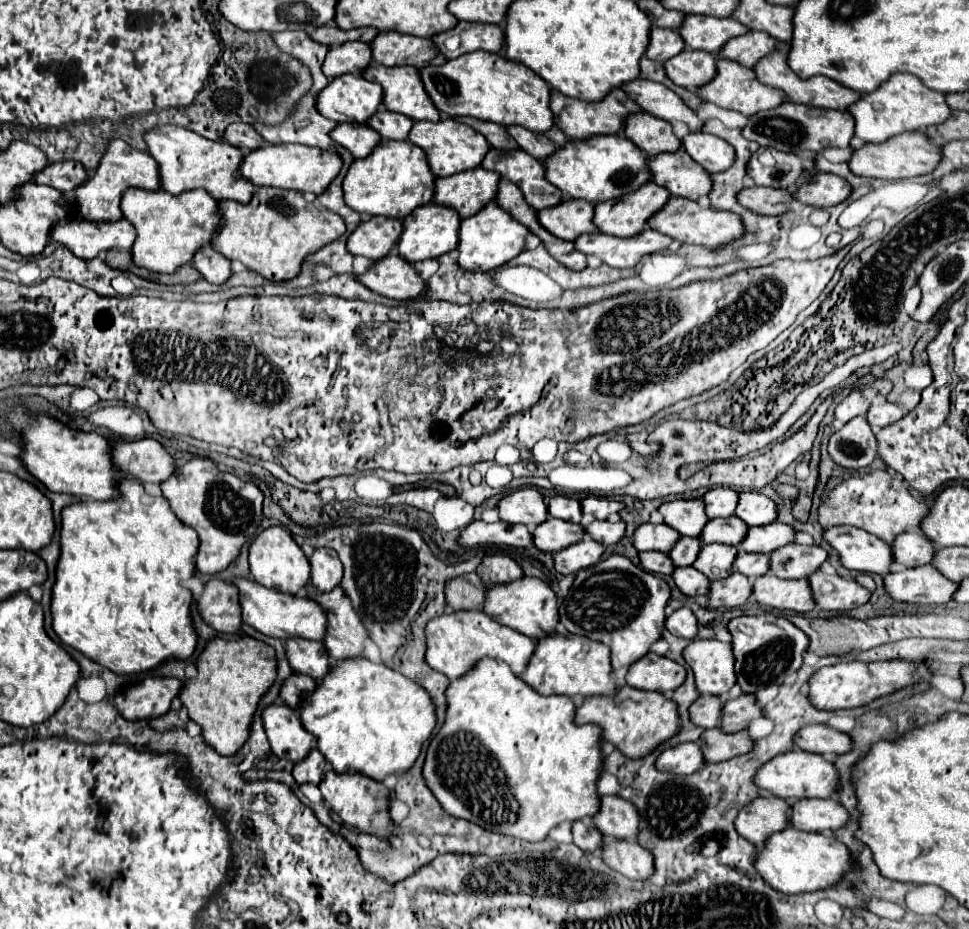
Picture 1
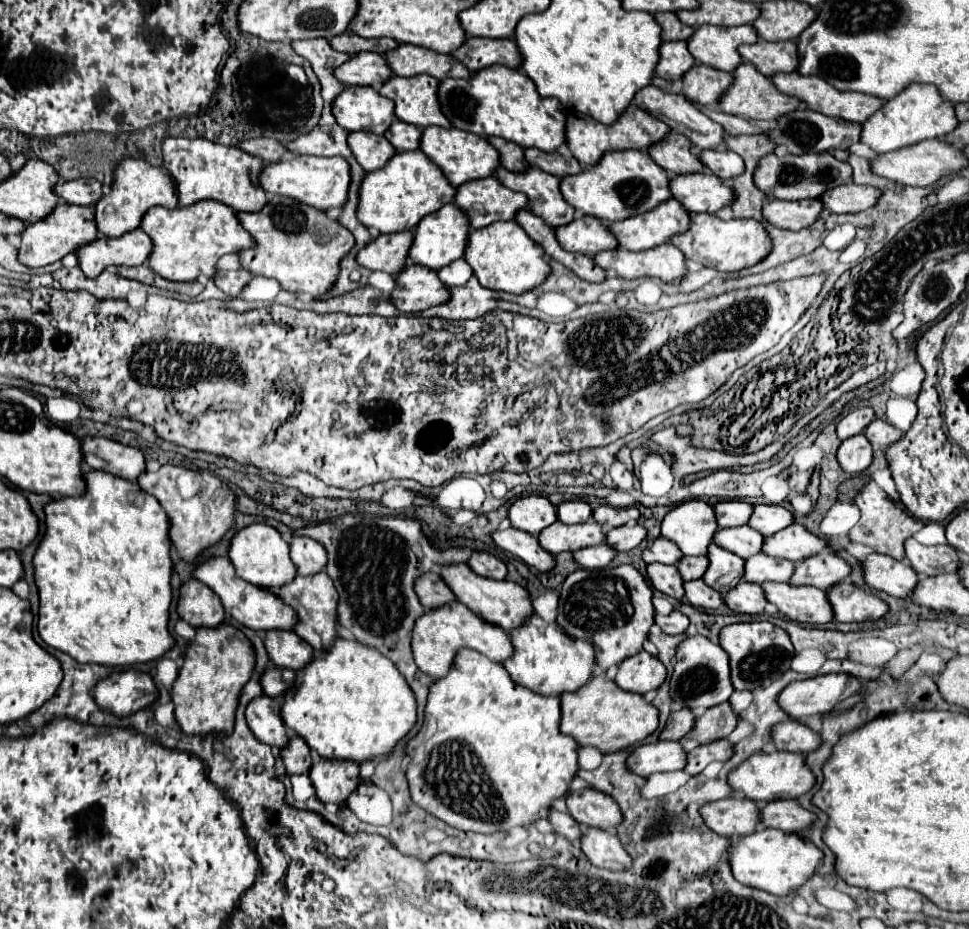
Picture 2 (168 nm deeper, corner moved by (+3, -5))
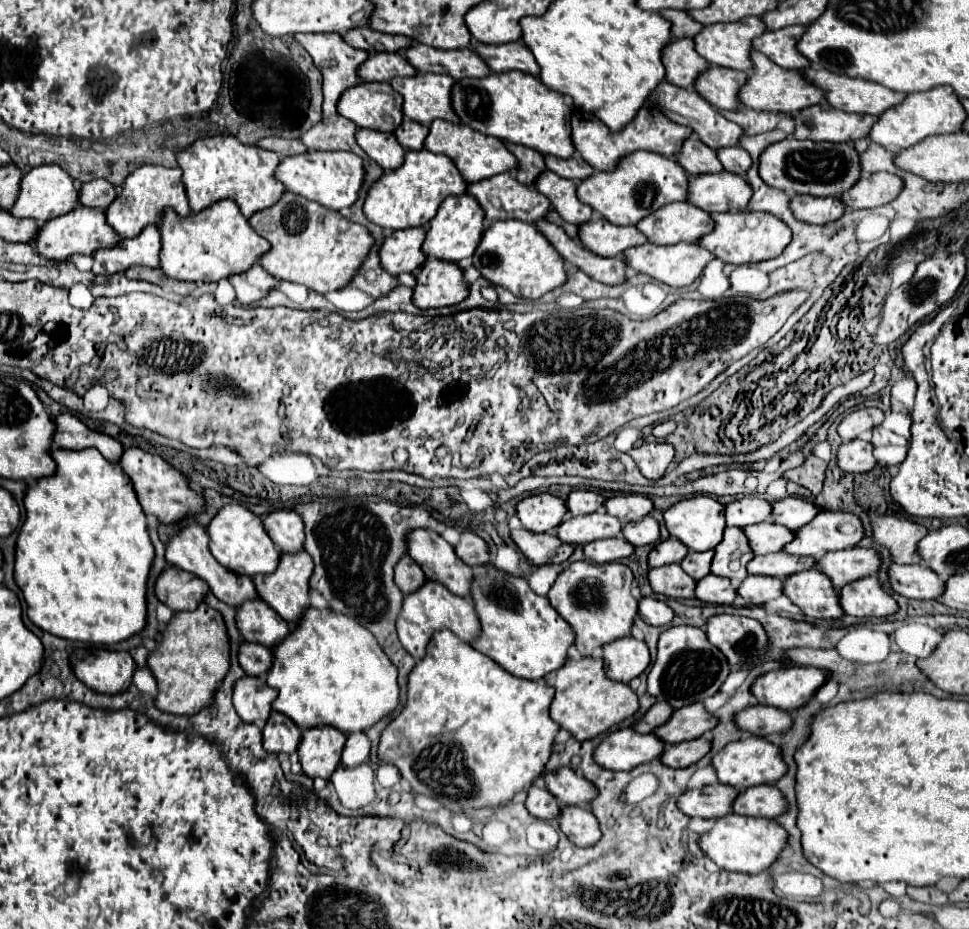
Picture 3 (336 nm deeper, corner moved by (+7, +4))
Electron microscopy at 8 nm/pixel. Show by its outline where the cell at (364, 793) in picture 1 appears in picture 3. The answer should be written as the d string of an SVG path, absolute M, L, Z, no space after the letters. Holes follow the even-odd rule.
M321 726L317 730L303 730L303 736L301 736L301 742L299 742L299 748L297 748L303 772L309 778L321 776L321 778L329 780L331 774L333 774L333 770L341 762L343 746L345 746L345 734L341 734L339 730L333 730L333 726Z

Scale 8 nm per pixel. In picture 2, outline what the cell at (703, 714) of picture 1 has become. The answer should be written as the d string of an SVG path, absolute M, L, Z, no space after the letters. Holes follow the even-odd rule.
M683 707L679 711L673 711L669 715L669 721L665 725L665 729L661 731L659 739L667 739L667 741L679 741L681 737L685 737L695 723L695 715L693 711L689 711L689 707Z

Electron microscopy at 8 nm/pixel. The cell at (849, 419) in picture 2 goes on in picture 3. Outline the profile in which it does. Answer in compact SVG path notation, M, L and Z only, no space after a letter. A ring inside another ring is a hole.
M863 408L863 410L847 414L843 422L839 424L837 432L843 438L843 442L855 440L855 438L870 442L871 430L881 426L881 422L883 422L883 412L879 408Z

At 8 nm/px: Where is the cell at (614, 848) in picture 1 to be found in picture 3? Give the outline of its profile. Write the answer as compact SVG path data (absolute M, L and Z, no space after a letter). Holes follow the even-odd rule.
M563 806L559 814L561 832L577 846L593 846L601 838L597 818L581 806Z

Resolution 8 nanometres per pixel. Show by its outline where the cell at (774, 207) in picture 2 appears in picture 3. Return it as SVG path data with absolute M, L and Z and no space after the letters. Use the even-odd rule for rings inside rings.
M795 196L791 200L793 214L809 224L827 224L839 220L845 214L845 204L839 198L815 198L815 196Z

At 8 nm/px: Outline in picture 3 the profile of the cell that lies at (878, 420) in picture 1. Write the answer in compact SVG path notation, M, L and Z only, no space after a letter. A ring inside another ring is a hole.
M877 426L873 432L871 432L871 442L873 442L873 446L889 446L889 444L893 444L893 446L907 446L907 440L905 438L901 438L901 436L897 436L897 434L893 434L893 432L889 432L889 430L885 430L883 426Z

